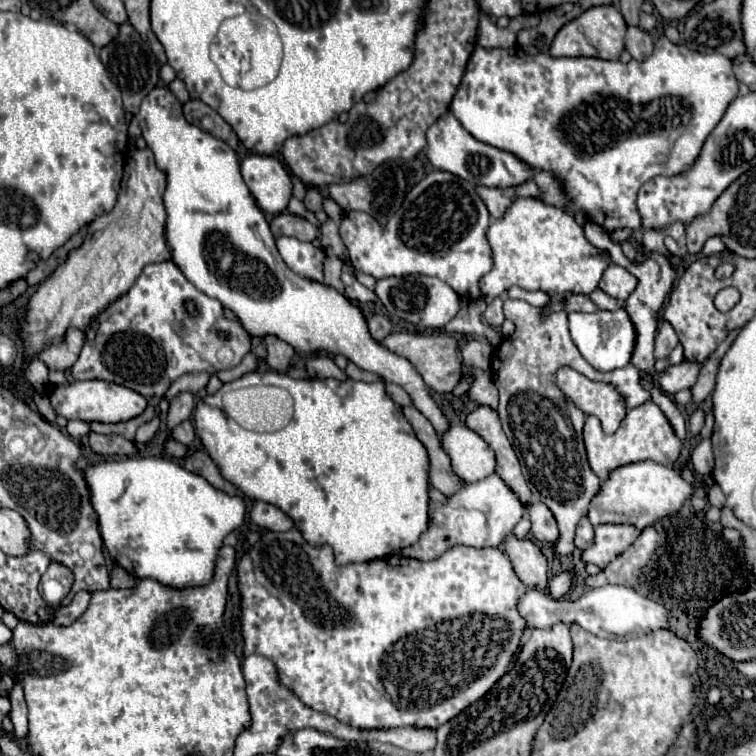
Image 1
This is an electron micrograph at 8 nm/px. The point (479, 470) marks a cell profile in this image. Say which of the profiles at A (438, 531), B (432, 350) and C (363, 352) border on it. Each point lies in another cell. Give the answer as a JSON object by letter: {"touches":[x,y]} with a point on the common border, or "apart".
{"A":{"touches":[481,479]},"B":"apart","C":{"touches":[445,430]}}

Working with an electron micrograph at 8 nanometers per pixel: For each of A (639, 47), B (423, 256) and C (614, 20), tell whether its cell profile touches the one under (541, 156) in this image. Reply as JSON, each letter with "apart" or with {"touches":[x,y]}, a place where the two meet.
{"A":{"touches":[647,57]},"B":"apart","C":{"touches":[582,56]}}

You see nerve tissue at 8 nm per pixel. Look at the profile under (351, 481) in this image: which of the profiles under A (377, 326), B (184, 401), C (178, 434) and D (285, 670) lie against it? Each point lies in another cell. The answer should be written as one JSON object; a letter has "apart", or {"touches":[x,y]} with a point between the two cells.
{"A":"apart","B":{"touches":[194,409]},"C":{"touches":[194,427]},"D":{"touches":[332,550]}}

